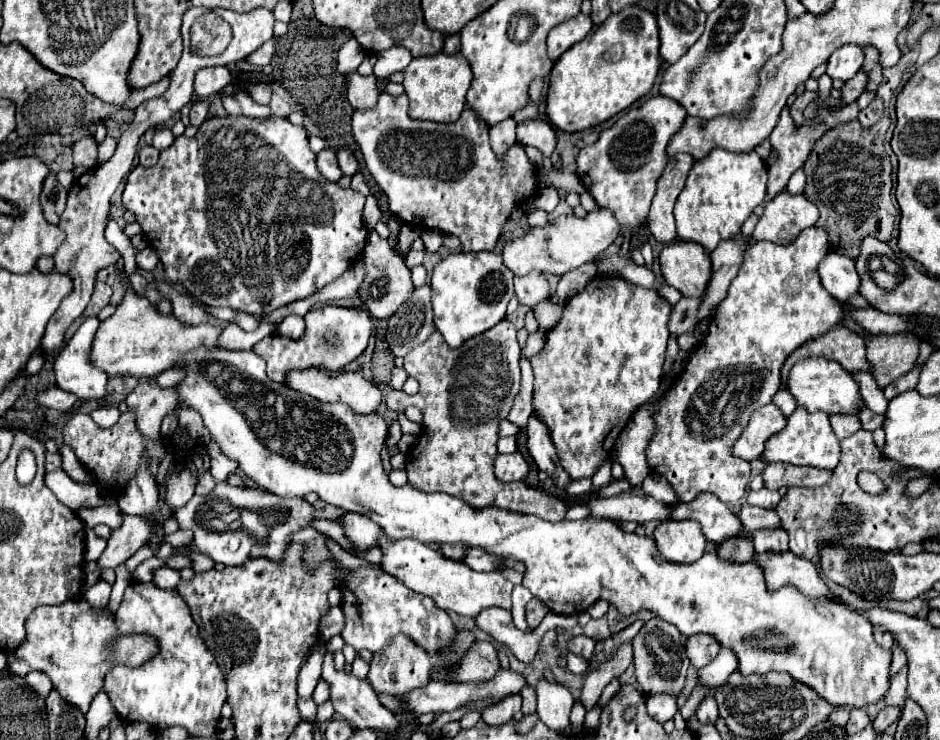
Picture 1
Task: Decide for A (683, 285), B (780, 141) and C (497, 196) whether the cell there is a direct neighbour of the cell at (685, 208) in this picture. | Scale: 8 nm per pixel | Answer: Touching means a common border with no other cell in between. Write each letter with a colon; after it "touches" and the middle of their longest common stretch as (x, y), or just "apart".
A: touches (695, 243)
B: touches (766, 182)
C: apart

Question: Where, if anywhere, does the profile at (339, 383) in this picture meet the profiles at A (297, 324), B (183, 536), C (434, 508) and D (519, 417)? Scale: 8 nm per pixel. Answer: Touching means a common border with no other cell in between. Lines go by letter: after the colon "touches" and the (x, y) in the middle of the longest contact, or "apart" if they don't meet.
A: apart
B: apart
C: touches (330, 402)
D: apart

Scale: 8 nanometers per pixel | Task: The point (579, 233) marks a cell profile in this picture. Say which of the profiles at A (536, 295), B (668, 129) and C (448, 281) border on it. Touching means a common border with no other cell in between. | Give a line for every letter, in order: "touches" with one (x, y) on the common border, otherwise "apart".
A: touches (531, 272)
B: touches (614, 218)
C: touches (507, 266)

